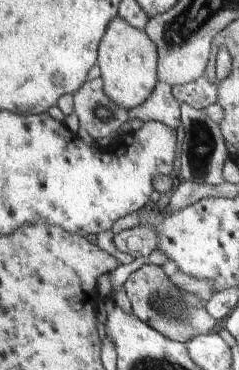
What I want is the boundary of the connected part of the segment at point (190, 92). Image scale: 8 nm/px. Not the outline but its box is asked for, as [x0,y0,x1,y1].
[171,74,217,109]

